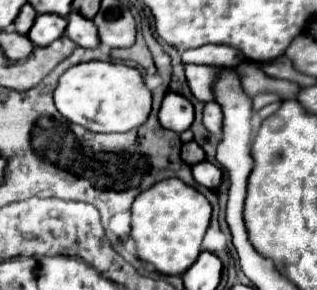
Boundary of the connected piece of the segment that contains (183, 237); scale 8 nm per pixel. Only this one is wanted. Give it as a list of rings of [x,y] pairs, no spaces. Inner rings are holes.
[[[167,178],[163,182],[155,182],[149,190],[135,198],[131,207],[131,219],[131,236],[137,244],[137,256],[143,262],[151,262],[161,274],[183,274],[201,254],[201,240],[211,220],[211,204],[193,186],[187,186],[177,178]]]

